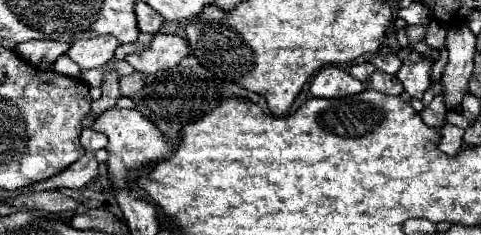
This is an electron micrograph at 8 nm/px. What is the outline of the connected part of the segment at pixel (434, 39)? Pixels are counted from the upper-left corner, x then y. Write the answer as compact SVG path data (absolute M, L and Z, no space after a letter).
M432 20L432 22L428 24L428 32L426 32L424 42L426 42L428 46L436 46L436 48L440 48L440 46L444 44L444 40L446 40L446 30L442 28L440 22Z

